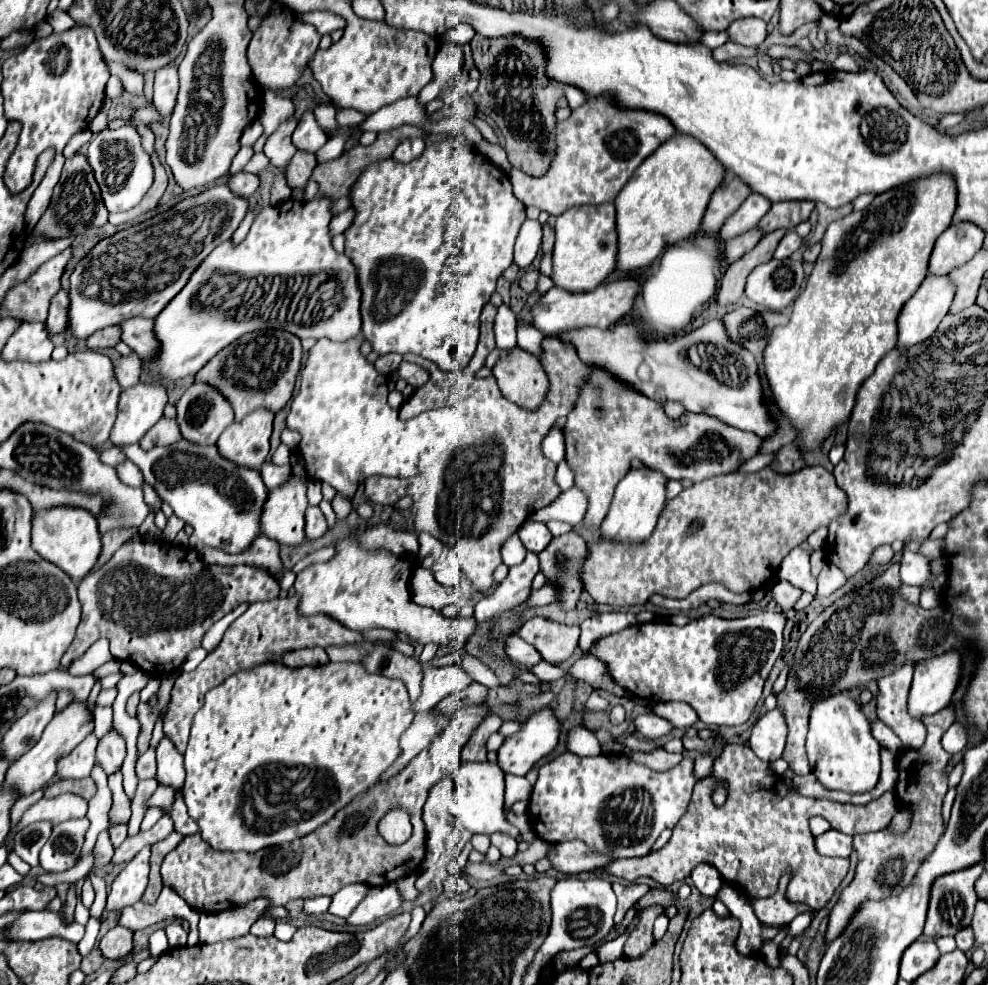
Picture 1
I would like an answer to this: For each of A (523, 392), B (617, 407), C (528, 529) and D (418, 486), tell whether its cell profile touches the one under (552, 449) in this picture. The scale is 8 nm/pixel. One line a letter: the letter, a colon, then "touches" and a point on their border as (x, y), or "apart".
A: apart
B: touches (564, 444)
C: apart
D: touches (543, 452)

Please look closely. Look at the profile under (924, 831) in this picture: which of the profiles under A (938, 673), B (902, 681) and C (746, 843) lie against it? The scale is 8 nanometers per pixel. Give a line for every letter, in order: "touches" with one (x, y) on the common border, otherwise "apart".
A: touches (935, 713)
B: touches (925, 738)
C: touches (869, 832)

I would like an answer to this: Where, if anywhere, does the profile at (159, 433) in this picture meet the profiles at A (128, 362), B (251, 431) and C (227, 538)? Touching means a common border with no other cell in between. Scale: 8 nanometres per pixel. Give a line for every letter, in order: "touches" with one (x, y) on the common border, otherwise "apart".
A: apart
B: apart
C: touches (158, 445)

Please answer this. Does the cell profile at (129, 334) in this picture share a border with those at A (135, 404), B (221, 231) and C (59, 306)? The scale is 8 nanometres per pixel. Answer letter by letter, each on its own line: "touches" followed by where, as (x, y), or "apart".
A: apart
B: touches (136, 317)
C: apart

